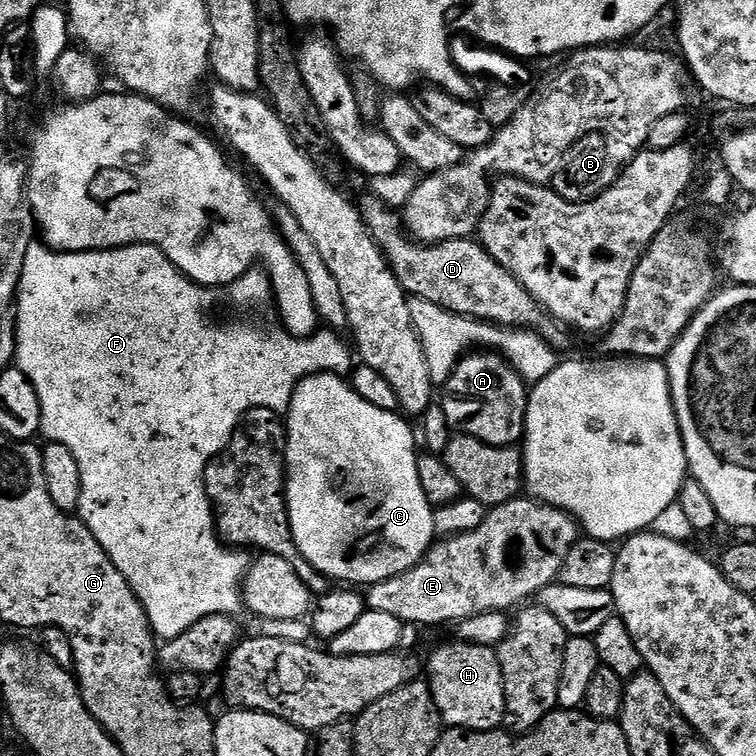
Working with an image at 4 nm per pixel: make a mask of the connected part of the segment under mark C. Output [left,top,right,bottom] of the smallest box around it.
[284,372,437,586]

